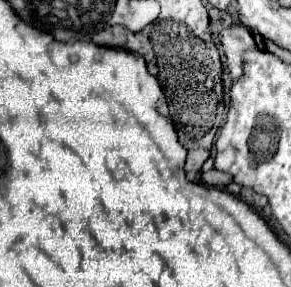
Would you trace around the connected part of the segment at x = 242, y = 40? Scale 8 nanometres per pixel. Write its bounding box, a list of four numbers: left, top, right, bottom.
[220,26,256,80]

